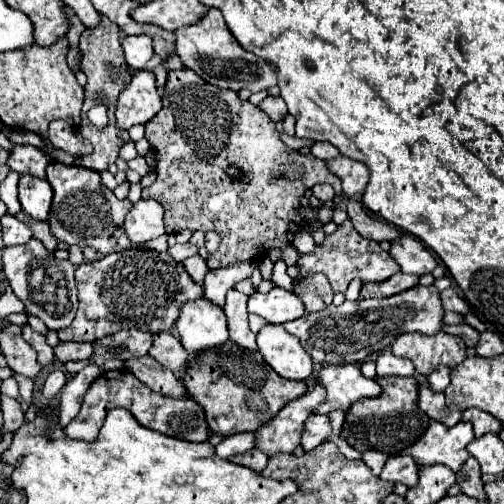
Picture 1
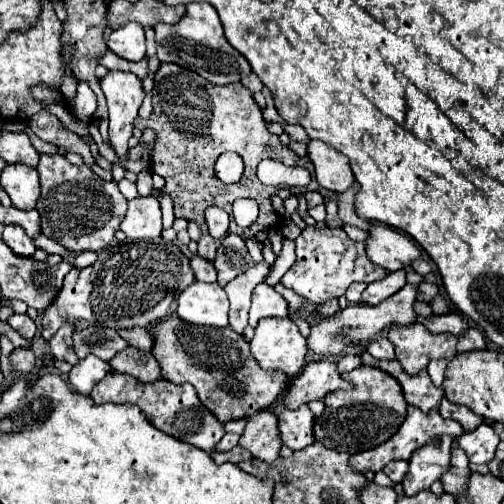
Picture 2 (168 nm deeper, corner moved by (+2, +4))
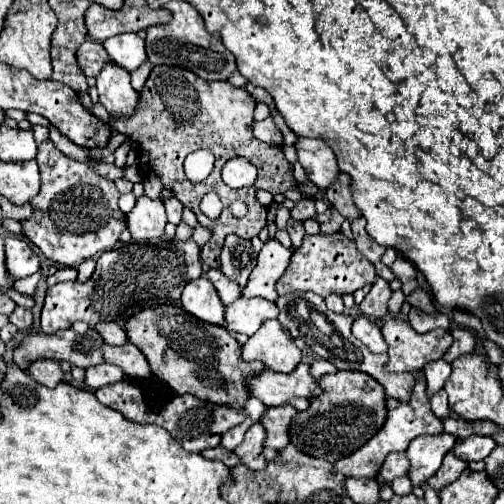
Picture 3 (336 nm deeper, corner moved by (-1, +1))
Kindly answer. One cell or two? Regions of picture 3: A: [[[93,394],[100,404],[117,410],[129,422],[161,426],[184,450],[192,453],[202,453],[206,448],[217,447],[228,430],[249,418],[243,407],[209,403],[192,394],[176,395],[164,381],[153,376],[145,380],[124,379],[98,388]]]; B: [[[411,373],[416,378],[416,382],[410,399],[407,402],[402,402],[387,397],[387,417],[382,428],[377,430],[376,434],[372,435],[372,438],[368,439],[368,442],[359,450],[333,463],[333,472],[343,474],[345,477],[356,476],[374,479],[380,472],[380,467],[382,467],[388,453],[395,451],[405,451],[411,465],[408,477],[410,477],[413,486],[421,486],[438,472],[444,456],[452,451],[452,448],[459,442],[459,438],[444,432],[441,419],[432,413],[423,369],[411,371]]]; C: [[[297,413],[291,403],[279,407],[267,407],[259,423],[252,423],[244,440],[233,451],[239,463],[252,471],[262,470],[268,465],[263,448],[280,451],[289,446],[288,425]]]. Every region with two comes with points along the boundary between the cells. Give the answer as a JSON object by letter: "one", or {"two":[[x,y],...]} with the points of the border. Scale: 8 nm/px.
{"A":"one","B":{"two":[[443,432],[436,434],[421,433],[407,445],[405,451]]},"C":{"two":[[258,423],[265,432],[263,447]]}}

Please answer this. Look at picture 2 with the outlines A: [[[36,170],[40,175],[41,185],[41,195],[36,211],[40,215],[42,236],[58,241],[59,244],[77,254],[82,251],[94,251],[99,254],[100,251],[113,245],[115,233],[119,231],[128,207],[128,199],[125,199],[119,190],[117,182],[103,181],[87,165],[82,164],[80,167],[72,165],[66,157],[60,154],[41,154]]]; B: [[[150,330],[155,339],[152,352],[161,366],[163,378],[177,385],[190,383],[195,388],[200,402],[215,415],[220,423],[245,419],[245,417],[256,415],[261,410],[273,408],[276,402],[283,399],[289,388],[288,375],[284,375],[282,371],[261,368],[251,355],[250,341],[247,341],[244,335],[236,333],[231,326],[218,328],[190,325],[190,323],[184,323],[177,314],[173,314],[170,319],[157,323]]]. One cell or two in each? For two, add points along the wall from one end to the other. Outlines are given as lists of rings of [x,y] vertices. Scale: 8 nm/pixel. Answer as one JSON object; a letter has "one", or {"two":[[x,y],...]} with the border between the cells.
{"A":"one","B":"one"}

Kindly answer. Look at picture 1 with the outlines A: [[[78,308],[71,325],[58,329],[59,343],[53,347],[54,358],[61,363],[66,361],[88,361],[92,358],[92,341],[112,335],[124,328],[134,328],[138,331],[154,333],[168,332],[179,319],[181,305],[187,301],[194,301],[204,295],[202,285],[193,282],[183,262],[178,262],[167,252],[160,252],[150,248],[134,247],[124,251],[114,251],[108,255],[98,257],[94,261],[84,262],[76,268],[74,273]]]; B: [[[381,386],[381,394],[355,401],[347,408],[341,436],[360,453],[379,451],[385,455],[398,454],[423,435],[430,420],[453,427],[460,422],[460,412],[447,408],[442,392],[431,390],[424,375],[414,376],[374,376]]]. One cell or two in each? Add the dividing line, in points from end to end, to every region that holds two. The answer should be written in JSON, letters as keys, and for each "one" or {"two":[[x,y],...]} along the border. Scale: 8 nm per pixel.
{"A":{"two":[[61,342],[88,341],[91,343]]},"B":{"two":[[414,376],[413,378],[418,390],[418,408],[429,420]]}}

